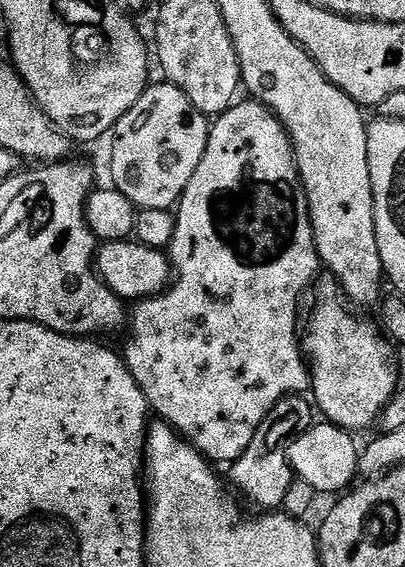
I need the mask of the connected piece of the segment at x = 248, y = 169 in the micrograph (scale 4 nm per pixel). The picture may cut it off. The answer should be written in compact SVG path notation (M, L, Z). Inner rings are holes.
M244 98L233 103L222 115L211 121L206 142L206 154L202 154L202 162L198 162L198 170L194 170L194 178L186 186L180 196L180 203L175 209L176 225L174 238L170 245L170 259L174 279L158 296L150 296L141 300L130 312L130 327L127 329L128 345L122 348L124 363L127 364L134 382L142 390L148 400L148 407L156 412L161 421L170 428L175 428L192 447L198 449L209 461L237 460L246 450L248 437L256 431L256 427L270 414L270 410L278 401L289 394L304 394L310 388L310 365L302 347L302 316L300 320L300 295L308 287L317 283L322 272L320 255L314 242L314 230L310 222L308 199L296 169L296 155L292 149L292 140L282 126L282 122L271 108L258 100Z

